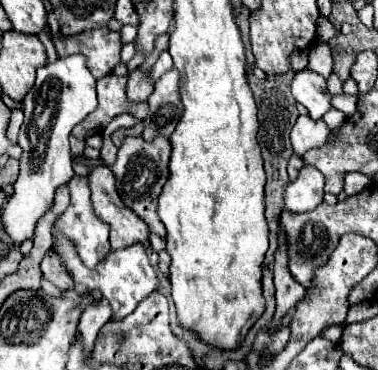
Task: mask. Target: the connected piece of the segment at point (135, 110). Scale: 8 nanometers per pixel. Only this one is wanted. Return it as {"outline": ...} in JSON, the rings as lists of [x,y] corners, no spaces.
{"outline":[[[109,74],[105,78],[97,80],[97,108],[95,112],[91,112],[85,122],[77,124],[73,128],[73,136],[79,140],[85,140],[87,136],[99,134],[115,116],[129,112],[129,114],[142,121],[147,117],[149,112],[148,102],[140,102],[139,104],[131,104],[127,102],[125,96],[125,86],[127,86],[127,76],[115,76]]]}

